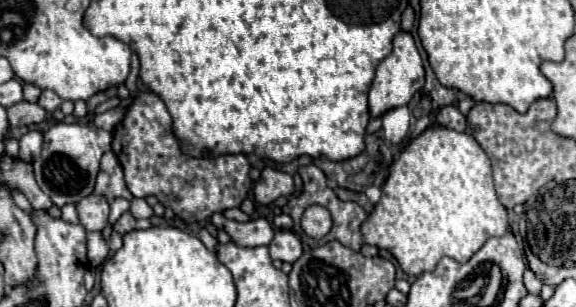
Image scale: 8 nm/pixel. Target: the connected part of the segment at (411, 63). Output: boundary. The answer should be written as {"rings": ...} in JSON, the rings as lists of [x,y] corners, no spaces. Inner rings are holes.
{"rings":[[[399,32],[393,38],[393,52],[377,66],[371,90],[369,90],[369,112],[371,118],[385,114],[391,108],[399,108],[399,106],[407,106],[409,100],[415,96],[417,90],[421,90],[425,84],[425,70],[423,70],[423,62],[421,56],[417,52],[415,40],[409,32]]]}

